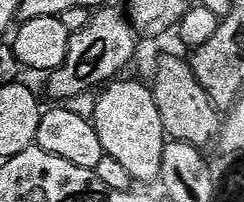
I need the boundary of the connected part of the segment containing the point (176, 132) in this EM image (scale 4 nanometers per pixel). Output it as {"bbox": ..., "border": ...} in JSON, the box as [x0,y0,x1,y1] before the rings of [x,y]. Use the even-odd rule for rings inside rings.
{"bbox":[151,54,223,147],"border":[[[169,54],[166,58],[161,58],[157,62],[157,71],[153,74],[153,82],[151,81],[151,89],[155,96],[155,108],[159,108],[159,120],[163,120],[163,128],[166,135],[174,142],[186,142],[192,146],[208,147],[207,144],[213,137],[218,137],[219,131],[223,126],[223,118],[216,106],[207,96],[207,92],[203,92],[203,88],[199,84],[199,80],[195,80],[195,72],[192,65],[188,61],[185,62],[175,55]]]}

